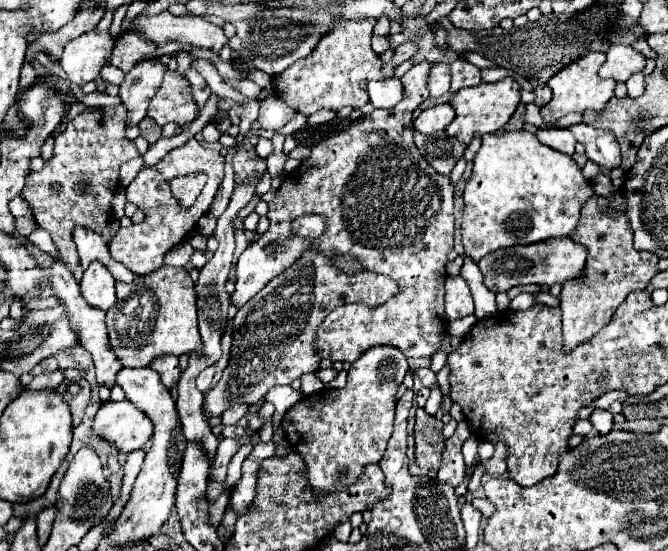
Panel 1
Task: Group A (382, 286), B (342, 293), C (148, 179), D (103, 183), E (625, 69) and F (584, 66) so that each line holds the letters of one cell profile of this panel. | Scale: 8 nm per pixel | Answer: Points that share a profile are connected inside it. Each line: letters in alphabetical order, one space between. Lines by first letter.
A B
C
D
E
F

